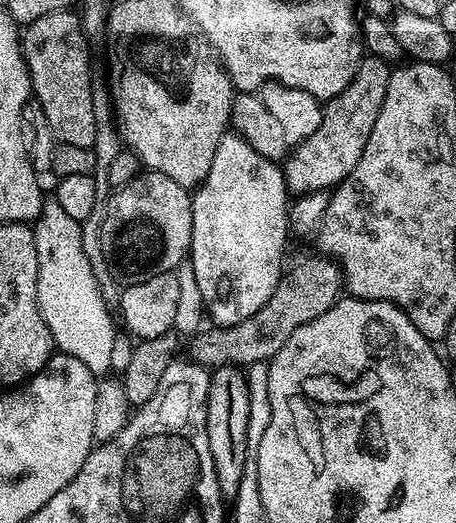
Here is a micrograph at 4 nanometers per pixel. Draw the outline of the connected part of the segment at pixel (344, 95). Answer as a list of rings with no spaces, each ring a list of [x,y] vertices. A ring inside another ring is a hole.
[[[363,57],[350,83],[325,103],[319,127],[310,130],[305,135],[307,138],[298,147],[295,145],[284,158],[284,186],[286,182],[294,196],[329,191],[350,175],[372,132],[391,73],[391,67],[384,59]]]

